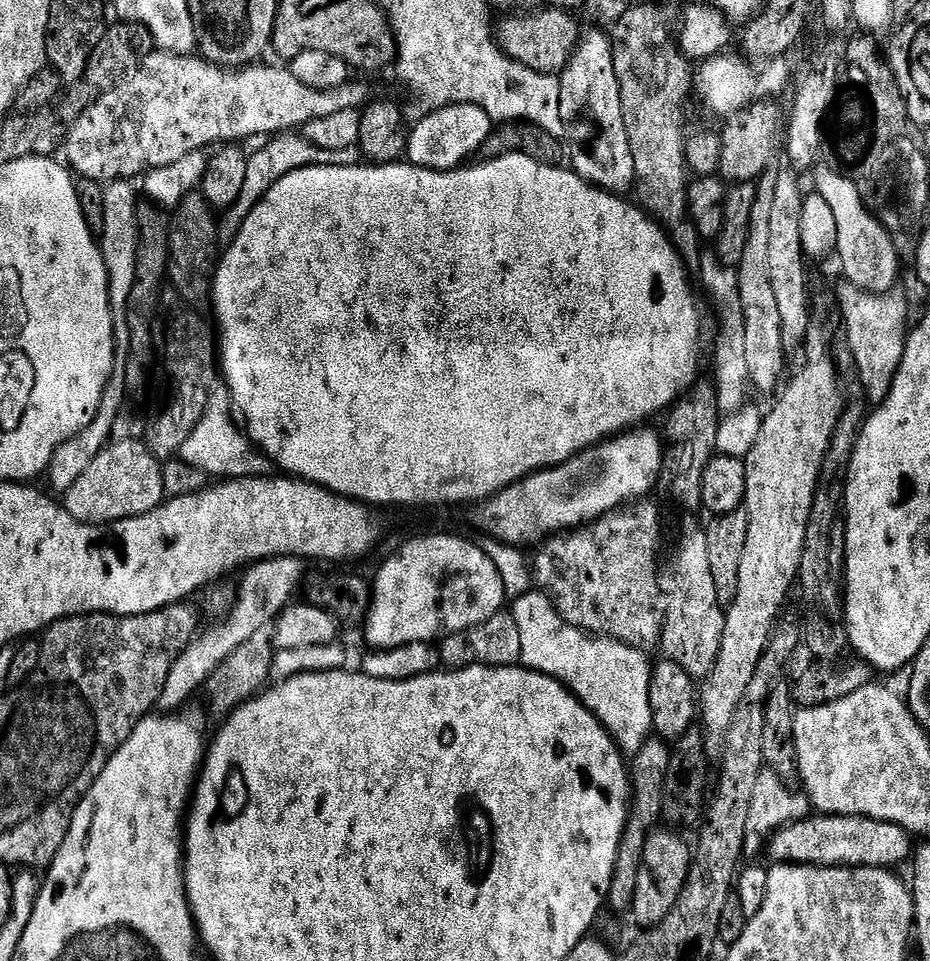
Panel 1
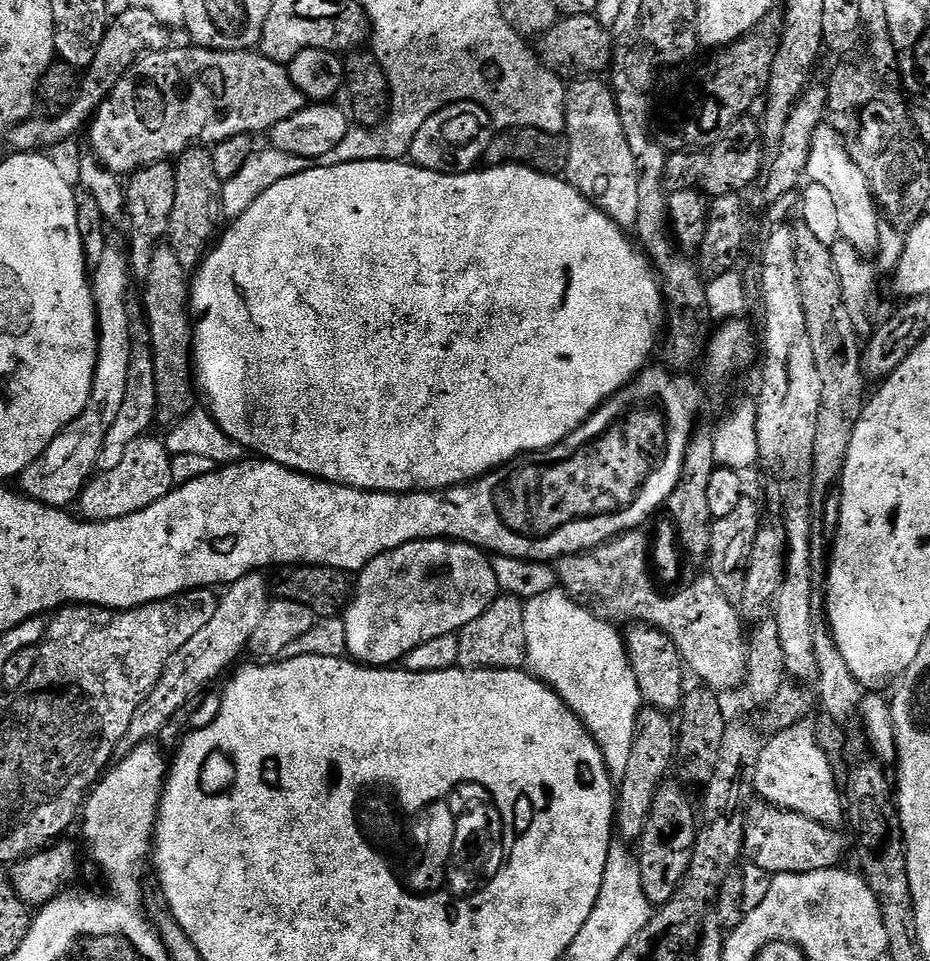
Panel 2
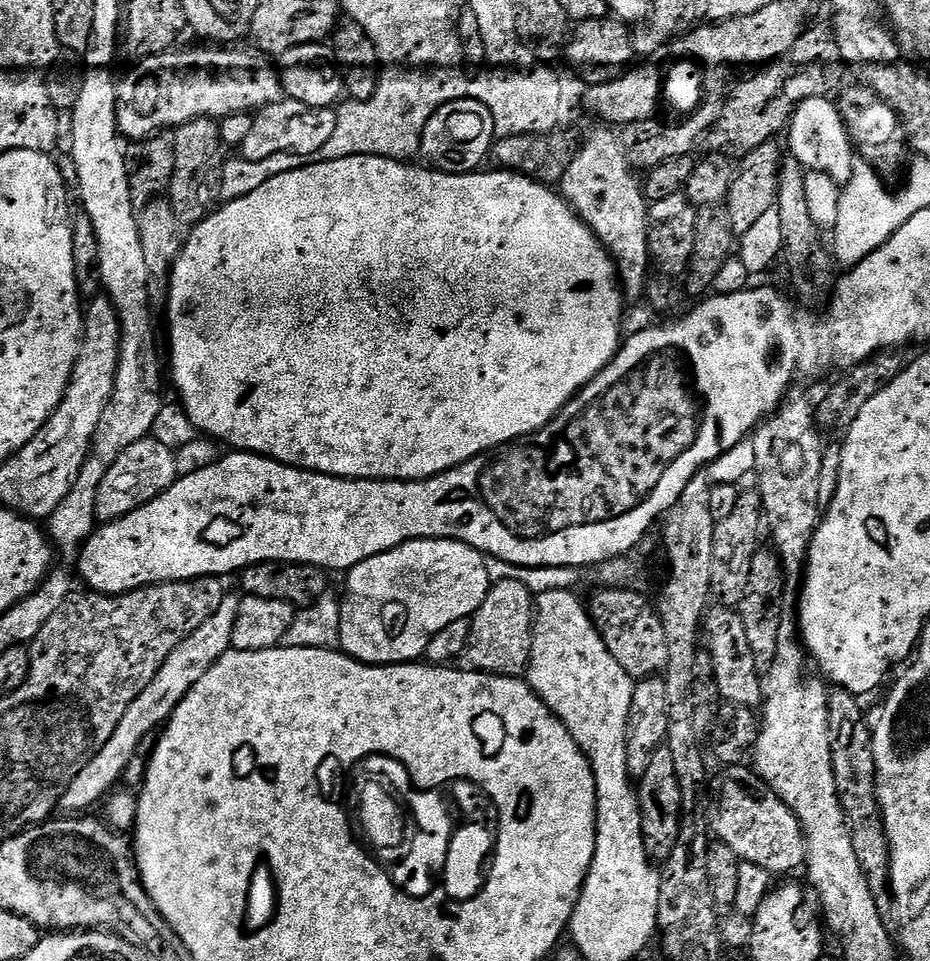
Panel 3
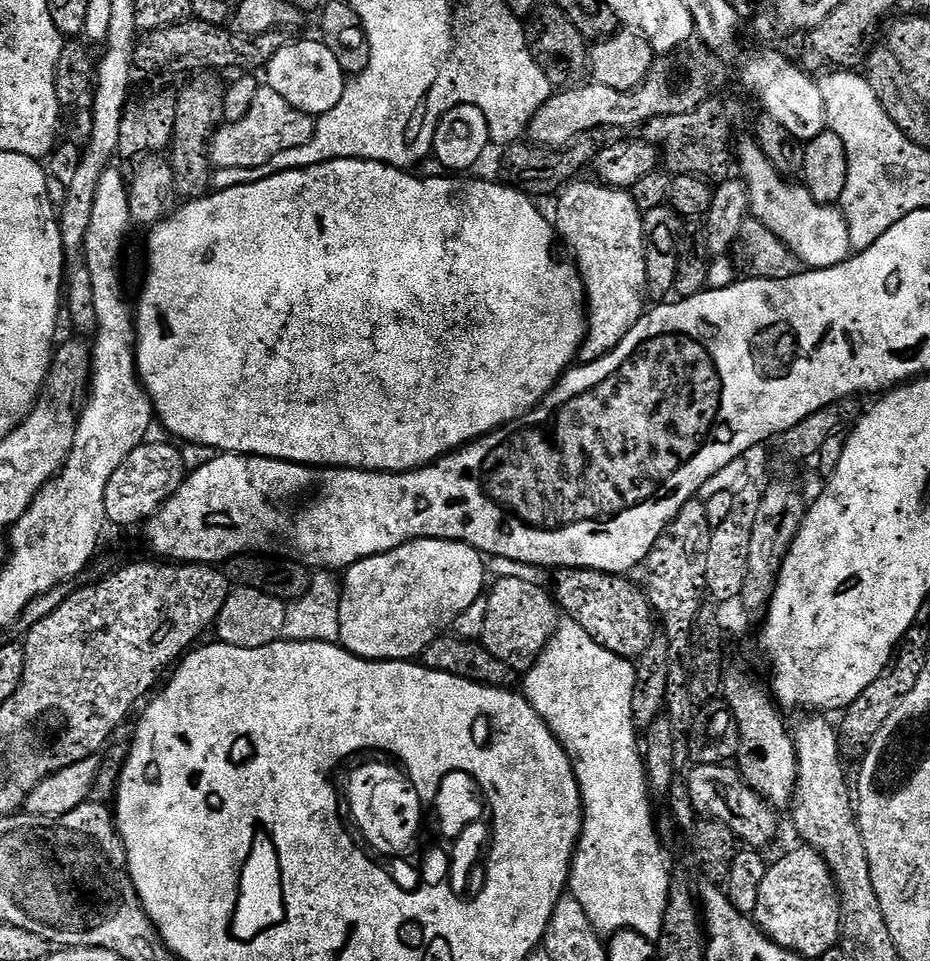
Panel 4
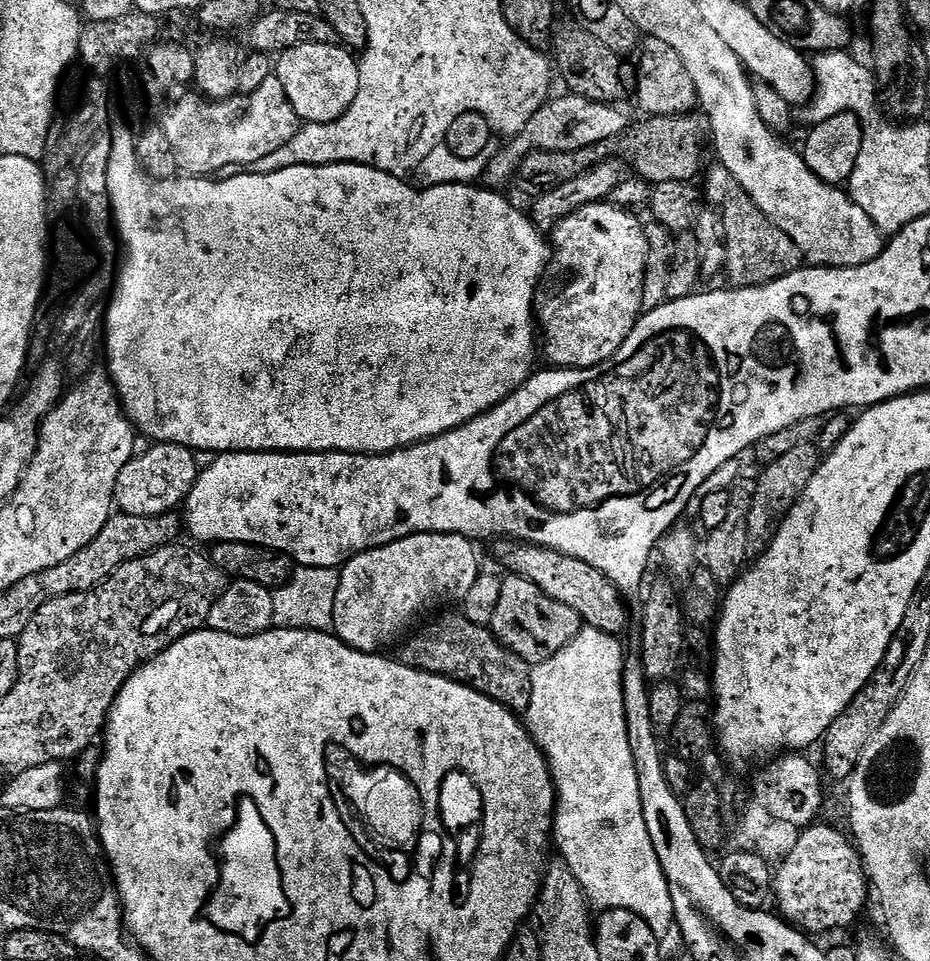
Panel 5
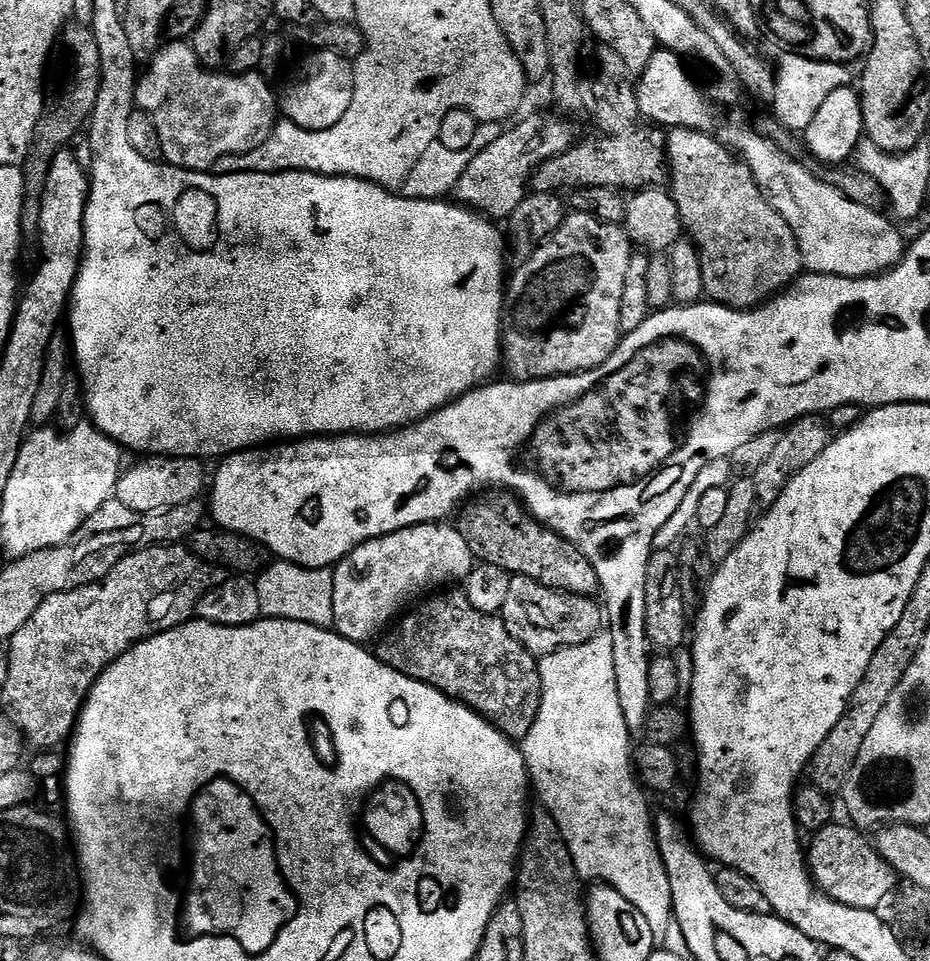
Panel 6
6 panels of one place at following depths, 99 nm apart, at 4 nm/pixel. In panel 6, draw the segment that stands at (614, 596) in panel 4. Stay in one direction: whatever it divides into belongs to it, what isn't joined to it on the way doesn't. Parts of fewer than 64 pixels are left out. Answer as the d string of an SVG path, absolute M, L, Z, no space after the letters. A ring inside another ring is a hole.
M488 494L480 499L484 498L477 504L469 503L459 513L458 521L459 530L477 561L502 566L502 570L518 576L529 576L531 580L537 580L548 588L557 588L560 592L574 592L577 596L597 595L600 579L578 546L558 535L555 527L548 525L547 528L544 525L547 523L538 523L537 517L515 495ZM536 524L540 525L536 528ZM536 532L540 536L536 536Z

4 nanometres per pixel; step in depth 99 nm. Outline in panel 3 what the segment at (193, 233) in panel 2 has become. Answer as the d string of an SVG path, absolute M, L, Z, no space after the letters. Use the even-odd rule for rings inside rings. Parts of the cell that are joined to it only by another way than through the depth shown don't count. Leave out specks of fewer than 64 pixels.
M215 119L192 120L175 129L171 137L174 142L174 174L166 193L172 201L172 209L181 225L201 224L221 203L222 170L226 159L226 145Z

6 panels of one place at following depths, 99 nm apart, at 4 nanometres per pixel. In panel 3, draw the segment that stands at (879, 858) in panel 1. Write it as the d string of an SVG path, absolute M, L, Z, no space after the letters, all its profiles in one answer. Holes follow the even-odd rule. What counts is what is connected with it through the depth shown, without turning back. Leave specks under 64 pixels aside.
M732 766L720 776L720 785L714 788L714 807L710 812L710 828L715 839L726 844L738 854L746 864L762 866L768 872L792 872L795 868L803 869L808 859L808 842L804 837L804 827L796 815L774 794L774 790L765 780L761 780L748 766Z

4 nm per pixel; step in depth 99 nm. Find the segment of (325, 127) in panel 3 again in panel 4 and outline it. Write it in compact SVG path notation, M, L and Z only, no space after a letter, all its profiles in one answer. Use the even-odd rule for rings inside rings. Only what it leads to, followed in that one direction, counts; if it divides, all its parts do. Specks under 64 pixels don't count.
M267 86L256 89L249 112L241 121L217 128L210 145L210 160L216 168L257 168L266 166L282 150L306 146L316 129L316 120L300 112Z

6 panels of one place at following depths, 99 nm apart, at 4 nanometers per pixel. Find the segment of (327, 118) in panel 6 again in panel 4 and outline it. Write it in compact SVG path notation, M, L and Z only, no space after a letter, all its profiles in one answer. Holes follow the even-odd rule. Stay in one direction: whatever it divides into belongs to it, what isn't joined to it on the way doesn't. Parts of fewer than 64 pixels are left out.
M295 40L284 44L282 50L278 50L278 54L274 54L274 58L270 58L266 69L266 75L268 75L266 84L267 87L274 90L274 94L282 94L282 98L286 98L286 102L290 106L306 113L307 116L319 118L326 115L330 110L334 110L334 106L338 106L338 102L342 102L346 74L342 70L342 66L338 66L338 58L334 54L330 54L328 44L325 41Z

